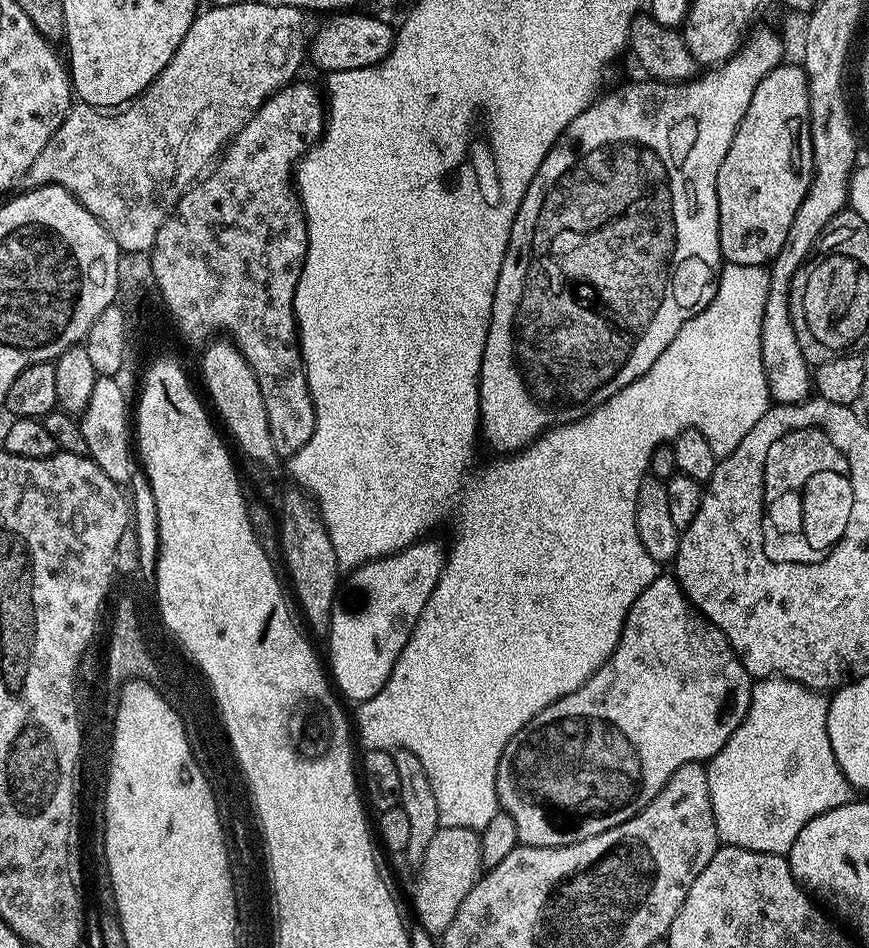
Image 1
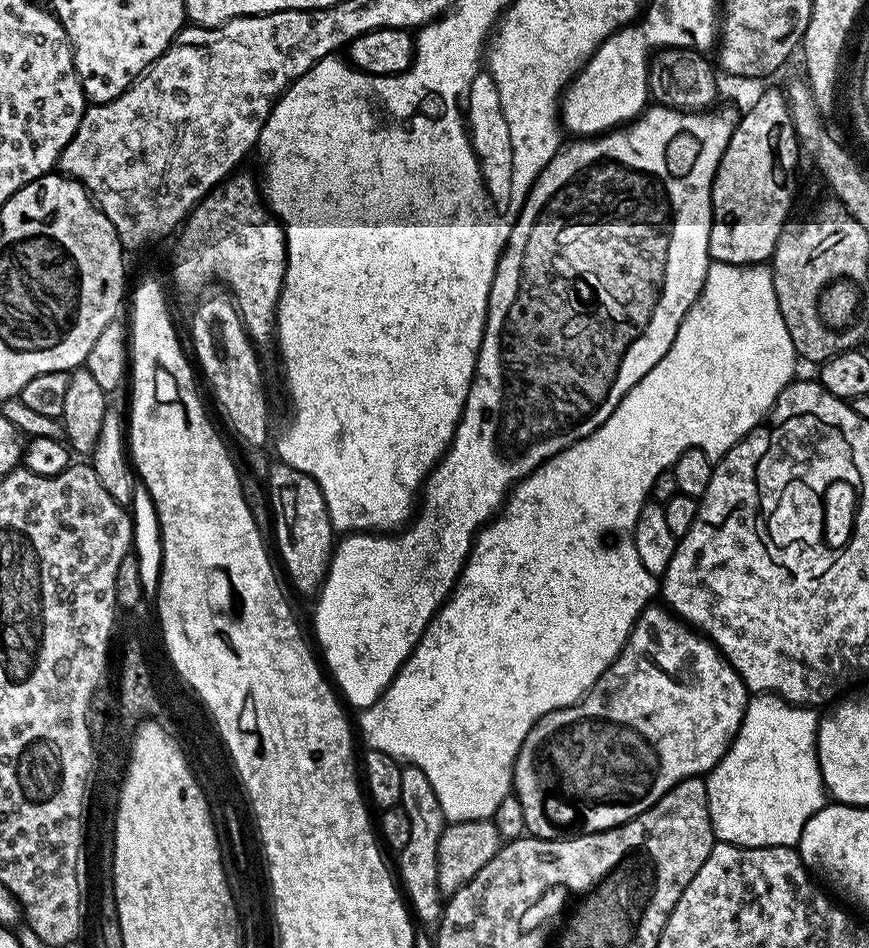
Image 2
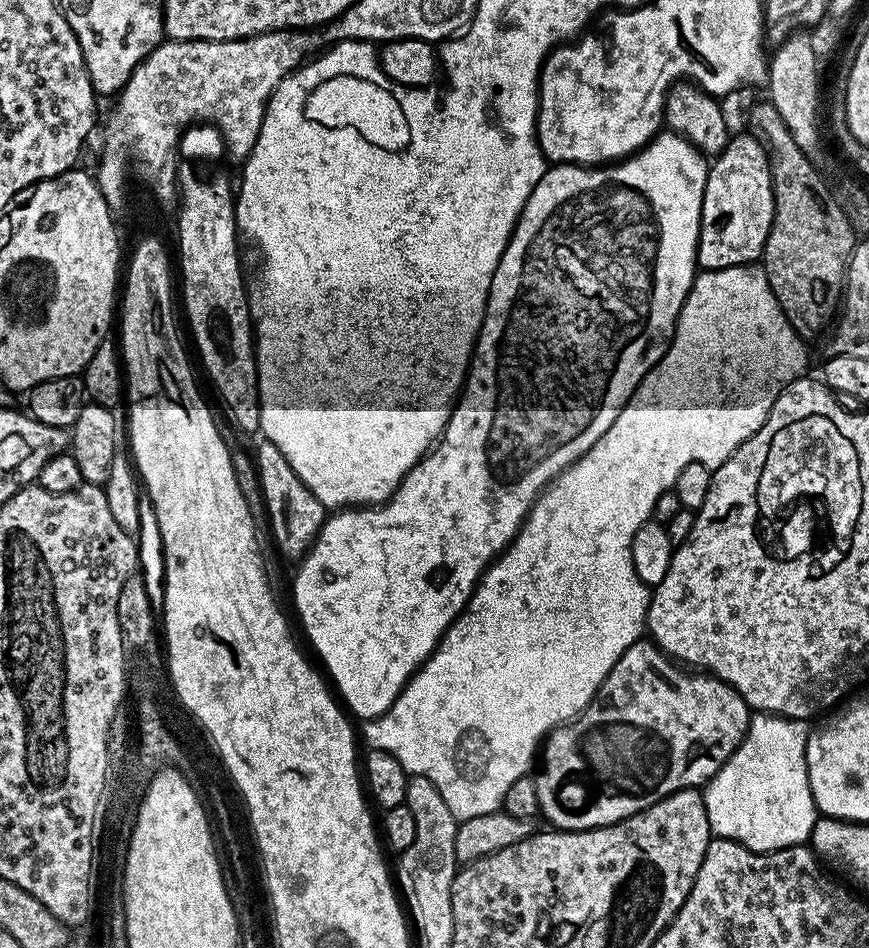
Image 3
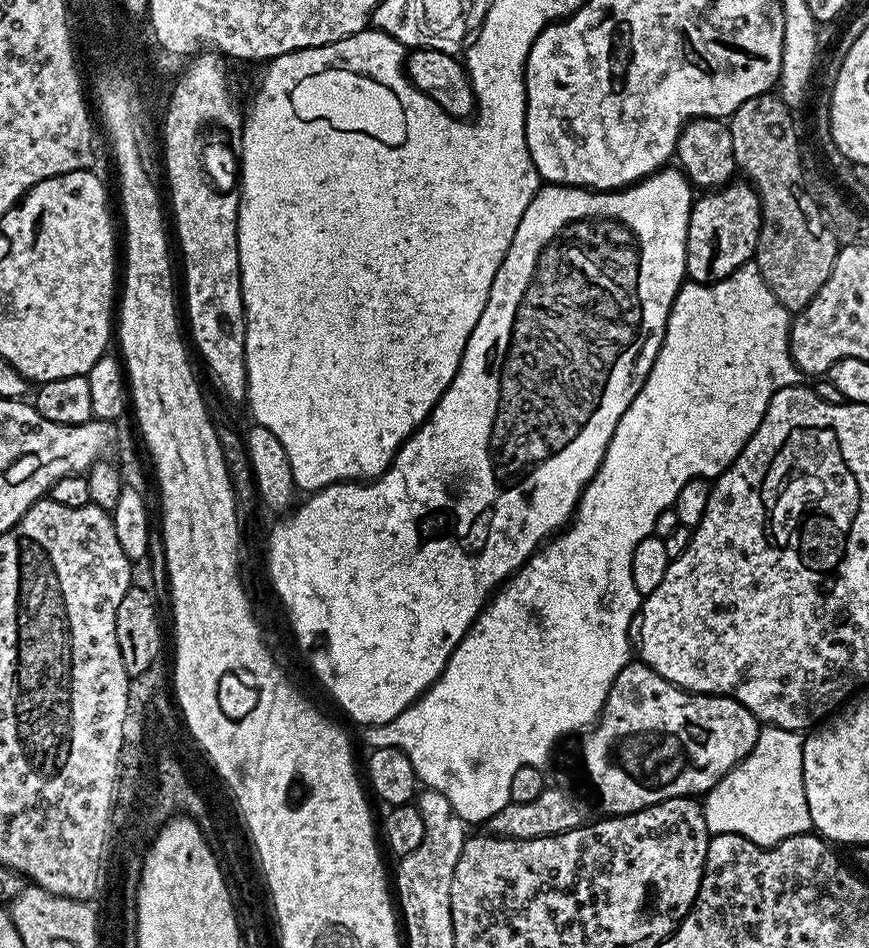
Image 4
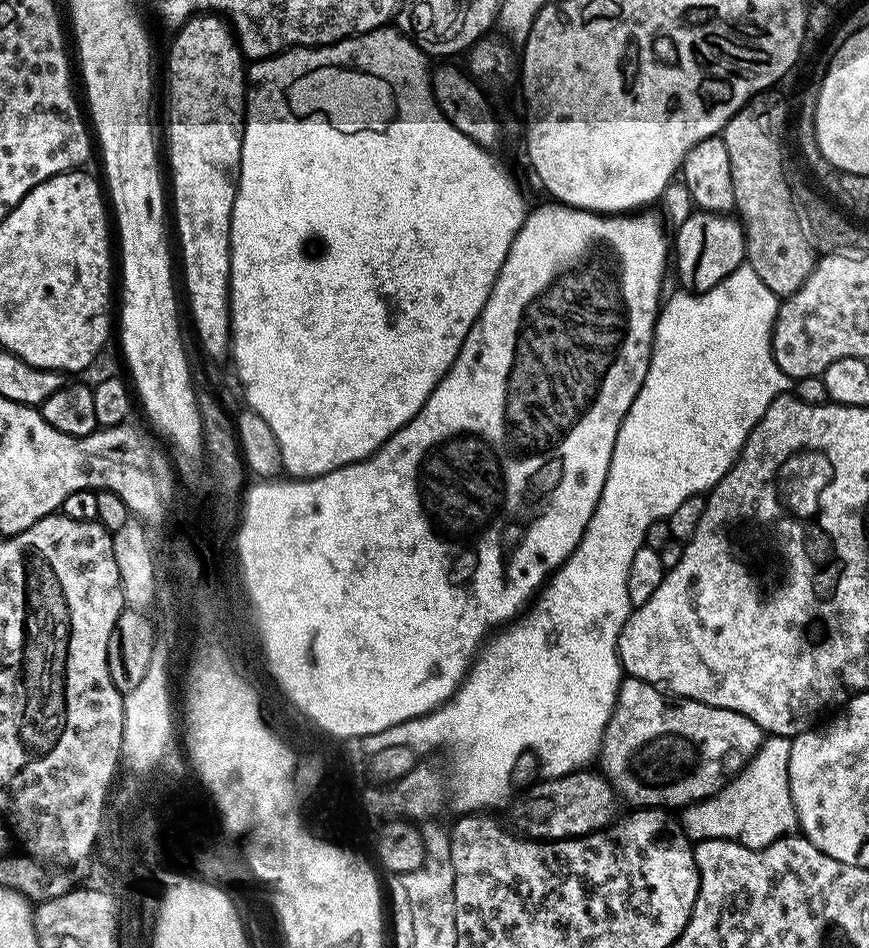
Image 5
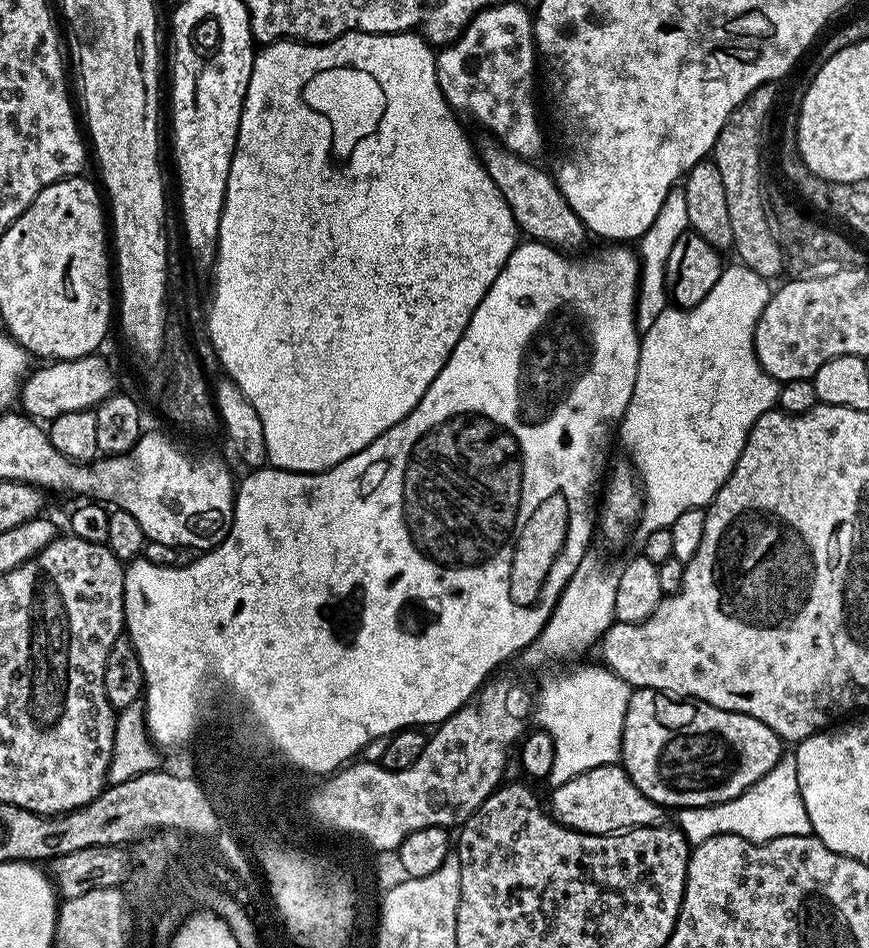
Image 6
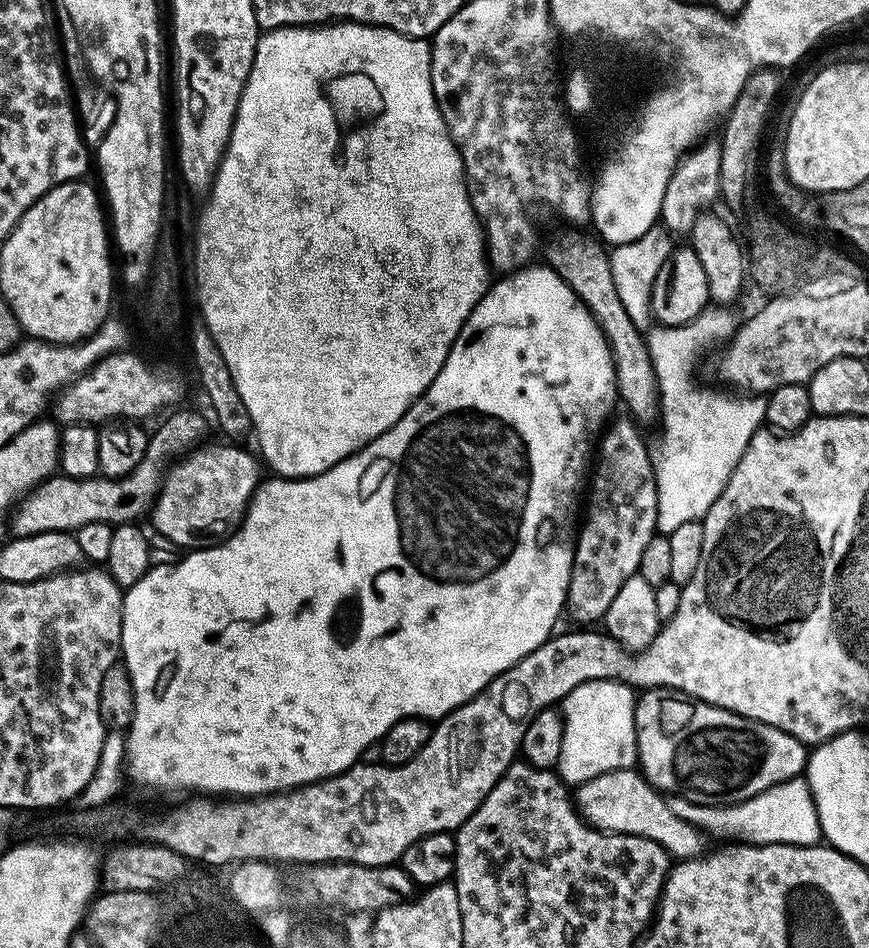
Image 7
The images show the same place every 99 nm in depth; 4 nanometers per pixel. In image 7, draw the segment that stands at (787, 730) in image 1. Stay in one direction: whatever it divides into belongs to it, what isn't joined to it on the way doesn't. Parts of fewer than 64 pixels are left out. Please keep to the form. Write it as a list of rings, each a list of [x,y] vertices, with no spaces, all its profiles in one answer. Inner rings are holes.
[[[807,779],[787,780],[778,786],[770,786],[770,790],[762,790],[762,794],[754,794],[754,798],[741,800],[738,804],[713,806],[711,804],[691,804],[686,798],[669,795],[667,797],[670,810],[678,814],[686,822],[698,829],[708,832],[725,832],[728,838],[739,838],[750,844],[807,844],[821,843],[818,810],[814,806],[812,791]]]

